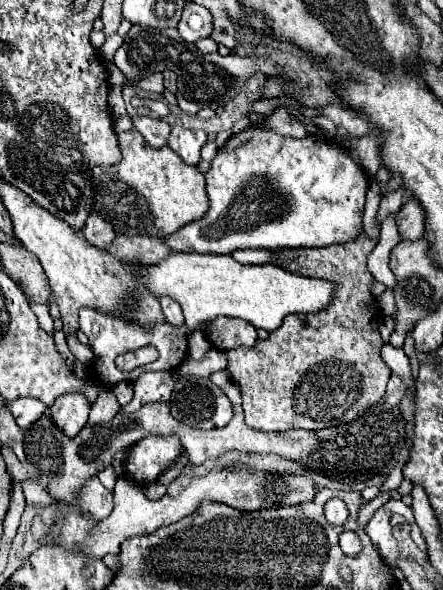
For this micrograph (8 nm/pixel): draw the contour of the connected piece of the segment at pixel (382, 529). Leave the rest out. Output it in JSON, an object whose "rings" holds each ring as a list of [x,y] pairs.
{"rings":[[[382,506],[372,520],[366,526],[366,534],[370,536],[370,540],[374,542],[376,550],[380,552],[380,556],[386,560],[388,566],[396,566],[398,562],[398,544],[392,536],[392,526],[390,526],[390,512]]]}

